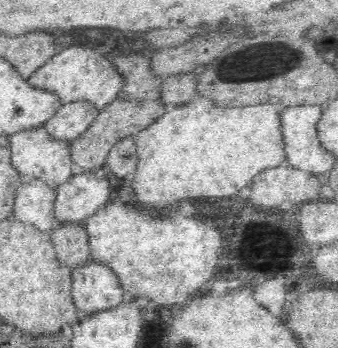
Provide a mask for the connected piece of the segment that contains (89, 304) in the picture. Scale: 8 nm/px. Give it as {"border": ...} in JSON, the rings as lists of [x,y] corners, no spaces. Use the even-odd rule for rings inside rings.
{"border":[[[88,261],[71,272],[73,300],[81,318],[108,307],[118,307],[126,297],[119,277],[99,261]]]}

